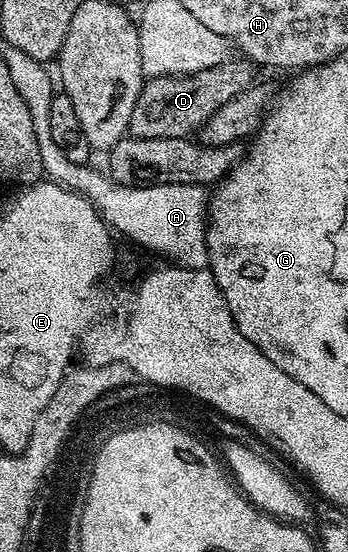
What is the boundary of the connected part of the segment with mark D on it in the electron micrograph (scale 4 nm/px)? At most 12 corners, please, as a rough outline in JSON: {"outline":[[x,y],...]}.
{"outline":[[253,62],[147,78],[128,133],[191,138],[253,84]]}

